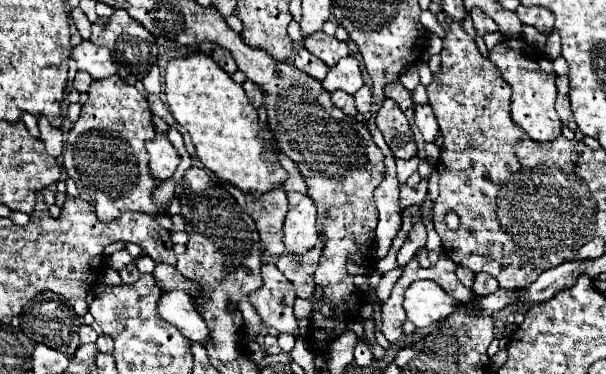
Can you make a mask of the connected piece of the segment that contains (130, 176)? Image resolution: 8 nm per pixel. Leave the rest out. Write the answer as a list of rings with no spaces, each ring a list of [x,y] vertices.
[[[119,75],[93,81],[87,95],[87,103],[63,147],[63,167],[75,181],[79,197],[93,205],[99,221],[115,221],[125,211],[169,215],[167,207],[157,207],[151,199],[161,181],[151,177],[145,151],[145,141],[155,137],[147,99],[133,85],[123,83]]]

